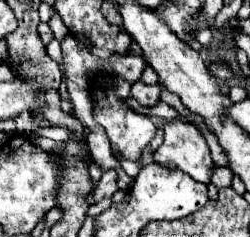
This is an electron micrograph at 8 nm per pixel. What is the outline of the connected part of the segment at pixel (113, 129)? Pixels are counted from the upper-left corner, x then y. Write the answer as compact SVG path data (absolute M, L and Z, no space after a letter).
M103 71L103 75L99 73L89 79L89 97L93 103L93 119L105 129L111 145L115 145L125 159L137 161L141 157L141 149L153 139L157 127L151 123L149 115L139 115L127 103L123 103L131 97L131 85L133 83L121 79L113 71Z

